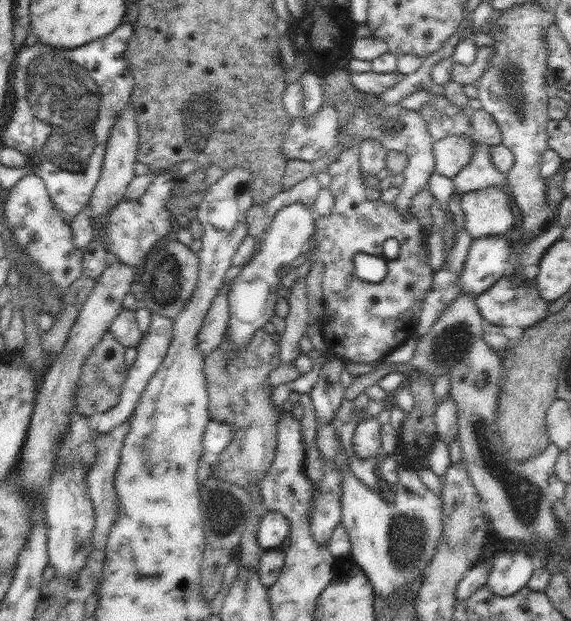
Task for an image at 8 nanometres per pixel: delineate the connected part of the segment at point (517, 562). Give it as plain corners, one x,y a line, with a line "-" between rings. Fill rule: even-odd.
507,550
492,560
493,567
486,584
494,594
507,597
528,585
533,573
532,557

